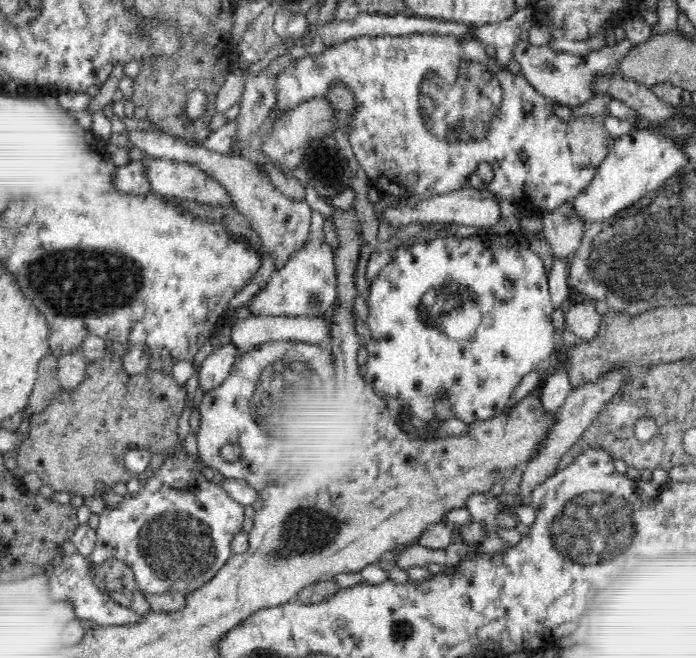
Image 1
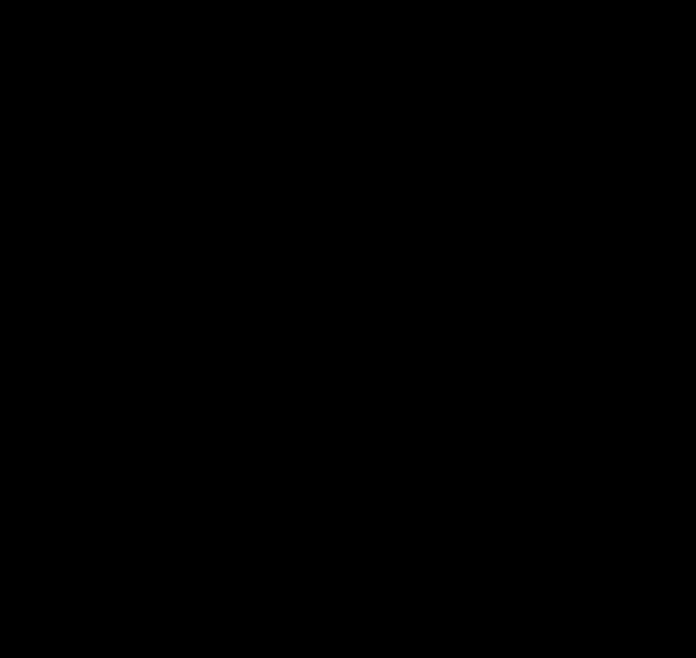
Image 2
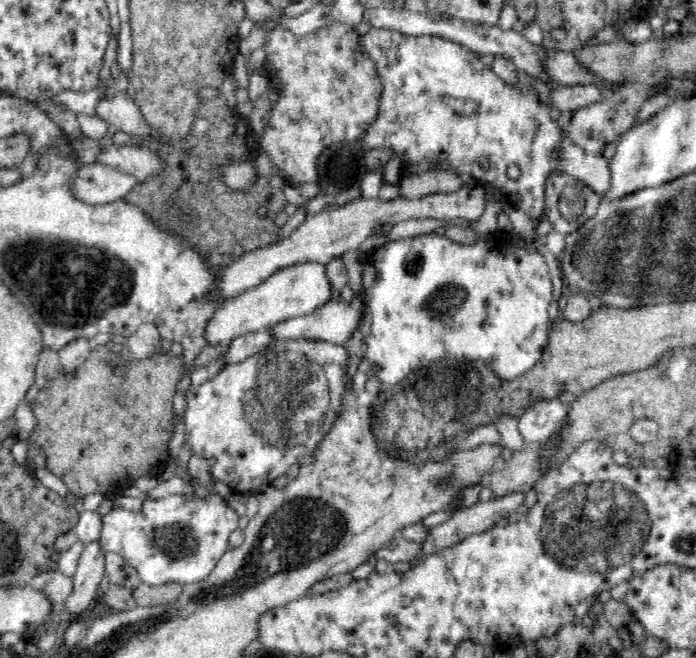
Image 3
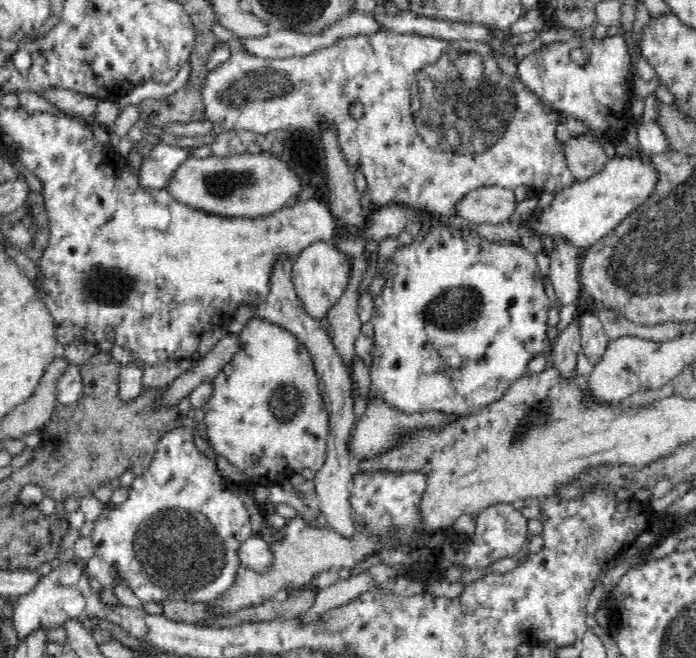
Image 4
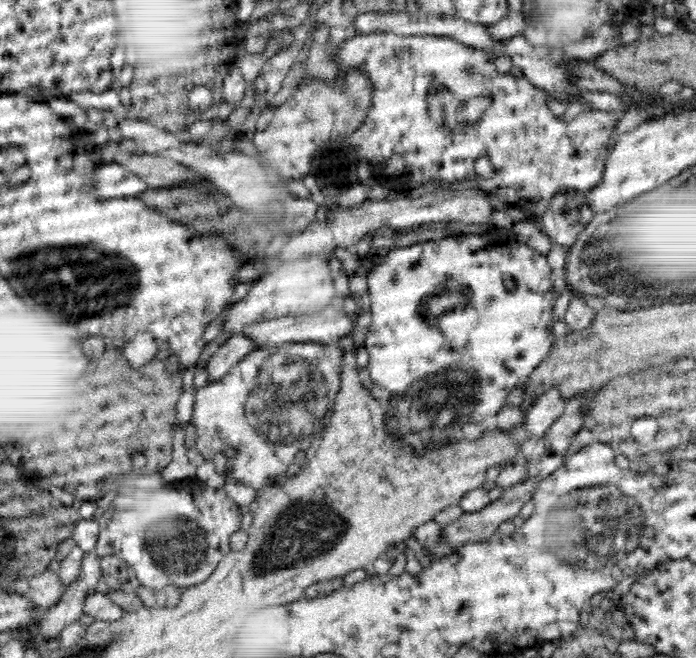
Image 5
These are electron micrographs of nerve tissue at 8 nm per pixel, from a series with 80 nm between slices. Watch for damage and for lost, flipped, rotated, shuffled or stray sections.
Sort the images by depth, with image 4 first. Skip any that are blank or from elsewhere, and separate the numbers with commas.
4, 1, 5, 3

